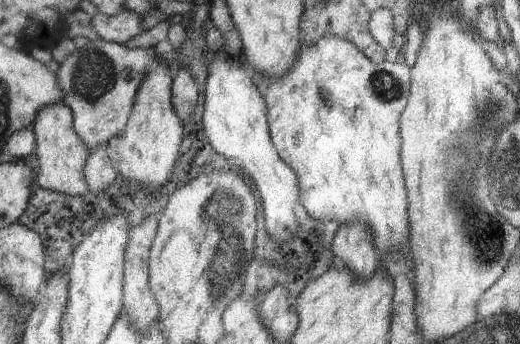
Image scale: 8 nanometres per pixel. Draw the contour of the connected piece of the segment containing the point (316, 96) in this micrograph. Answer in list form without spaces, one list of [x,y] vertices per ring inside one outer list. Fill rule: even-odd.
[[[326,35],[322,41],[298,49],[296,65],[286,77],[268,77],[254,69],[254,81],[270,105],[270,133],[281,157],[297,172],[302,186],[302,207],[312,219],[344,225],[367,226],[374,237],[374,247],[382,253],[408,249],[410,221],[406,221],[406,187],[400,167],[399,122],[407,107],[411,87],[411,69],[405,63],[372,62],[359,47],[337,36]],[[384,213],[388,245],[384,245]]]

